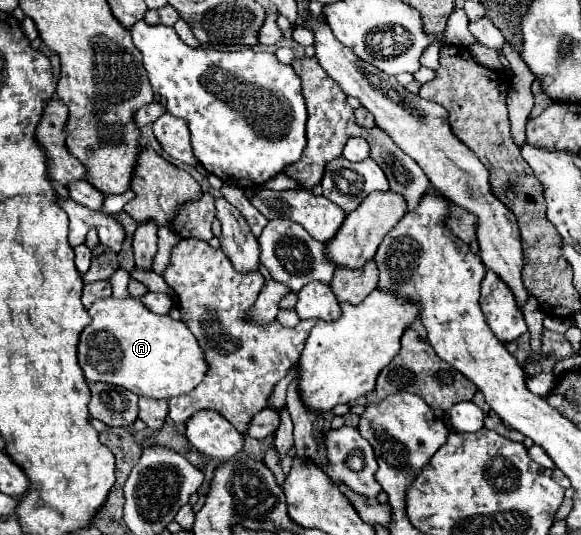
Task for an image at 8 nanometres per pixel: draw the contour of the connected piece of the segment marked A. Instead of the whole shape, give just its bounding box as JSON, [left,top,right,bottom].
[79,298,209,400]

